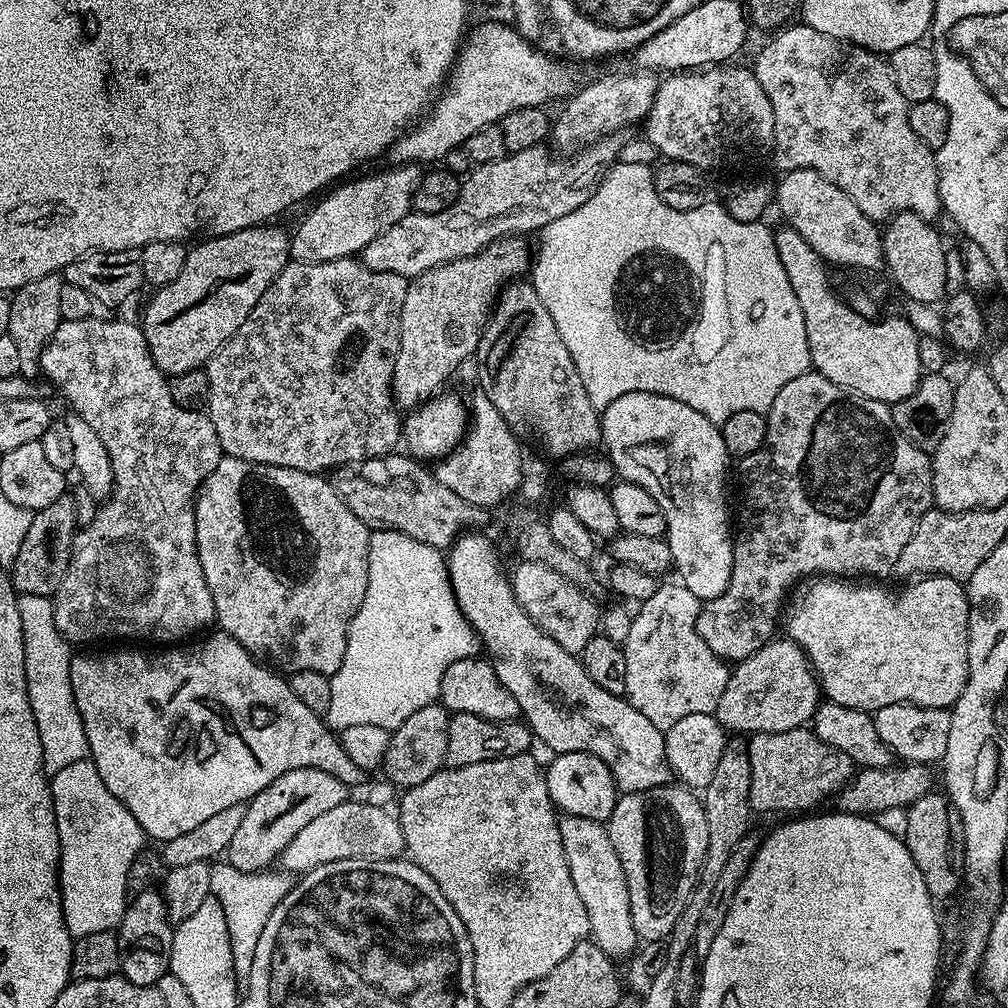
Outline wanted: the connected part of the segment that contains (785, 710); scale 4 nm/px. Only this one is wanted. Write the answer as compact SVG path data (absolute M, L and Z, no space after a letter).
M773 638L729 671L714 715L732 734L785 732L805 727L821 703L820 682L804 649L787 638Z

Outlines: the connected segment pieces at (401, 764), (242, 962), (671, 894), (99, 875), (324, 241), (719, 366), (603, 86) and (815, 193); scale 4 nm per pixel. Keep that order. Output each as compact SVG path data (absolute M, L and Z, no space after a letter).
M439 702L422 706L422 710L414 710L414 714L410 714L410 718L406 718L406 722L399 724L391 733L392 741L386 750L382 772L397 789L407 790L418 786L445 767L449 715L448 709Z
M216 860L210 865L210 892L225 911L226 928L230 933L231 957L234 959L236 987L247 991L250 982L251 967L254 964L255 951L262 936L266 921L282 898L293 888L295 879L291 873L283 870L265 870L263 872L240 871L226 860Z
M672 782L663 784L660 788L651 788L650 790L642 790L641 792L625 792L617 799L614 810L606 822L606 827L610 834L610 842L614 842L614 850L618 854L618 862L622 862L626 890L630 896L630 918L634 918L634 930L637 937L644 942L649 940L667 941L672 935L672 927L678 918L678 914L682 914L682 910L688 901L688 895L692 893L692 888L696 885L696 878L700 875L700 867L706 854L708 831L706 830L706 814L704 813L701 797L693 789L687 786L677 786Z
M90 758L82 762L73 762L71 766L66 766L62 770L51 773L50 783L52 786L52 801L56 811L58 838L60 839L60 867L58 869L60 873L60 901L62 902L62 914L64 915L68 932L73 938L79 938L86 934L98 934L99 932L110 932L119 929L120 920L124 917L124 911L128 909L128 901L130 899L127 890L127 874L130 873L130 866L136 856L146 848L146 837L142 826L138 826L134 814L130 814L130 810L126 810L126 806L121 800L114 798L114 794L110 794L110 790L106 790L106 782L102 782L102 777L98 775L98 770Z
M402 164L388 166L385 172L374 172L361 180L349 179L344 182L349 184L333 187L311 205L313 208L301 218L296 233L291 233L291 259L330 262L363 253L364 248L378 238L378 234L386 234L390 226L402 222L402 218L412 212L412 195L421 175L421 165Z
M624 163L613 164L604 180L594 190L594 194L586 198L586 202L582 202L578 210L570 210L570 214L565 214L563 218L554 218L554 222L540 229L540 249L537 252L535 249L534 259L530 264L530 282L538 298L542 298L546 310L550 310L550 318L554 318L558 334L562 334L562 342L566 342L570 358L574 358L578 378L582 378L582 386L586 386L586 398L590 398L590 402L598 410L603 410L610 406L610 402L614 402L614 398L622 398L622 394L653 392L678 398L678 402L686 402L686 406L694 406L698 414L710 418L717 426L730 418L730 414L738 414L738 410L767 413L774 398L778 398L778 390L782 390L786 382L798 378L812 368L802 306L798 306L794 286L790 286L790 278L786 278L782 258L778 258L773 229L768 229L764 222L742 222L734 218L723 203L705 202L685 212L674 210L666 206L662 198L658 198L649 165Z
M631 70L625 76L604 76L601 80L596 80L593 84L577 87L576 91L563 101L560 117L555 117L550 128L551 143L556 143L560 150L579 150L587 145L594 144L606 136L614 136L623 133L623 128L628 128L631 124L639 125L645 119L654 100L658 76L652 70Z
M795 168L793 172L784 172L781 175L780 185L774 188L774 208L784 215L783 223L792 228L818 254L823 258L824 263L829 266L837 264L840 268L865 268L868 272L876 272L885 267L884 262L884 238L877 221L872 220L862 210L858 210L858 205L854 203L854 198L846 194L846 190L838 190L834 182L822 178L814 170L809 168Z

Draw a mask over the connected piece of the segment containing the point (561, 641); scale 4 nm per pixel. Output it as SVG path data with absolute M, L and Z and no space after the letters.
M520 560L516 573L511 573L512 593L516 600L530 614L530 618L547 636L554 638L562 650L573 654L583 653L586 642L598 634L601 609L596 609L589 593L577 584L571 584L562 574L552 570L550 566L542 566L538 562Z

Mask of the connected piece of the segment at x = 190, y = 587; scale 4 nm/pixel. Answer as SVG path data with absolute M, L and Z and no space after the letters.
M61 320L58 330L50 338L50 342L42 350L39 371L45 372L47 379L72 403L71 411L75 415L86 418L94 430L98 430L98 438L106 446L110 454L110 462L114 470L114 486L112 495L97 507L96 517L89 525L81 527L76 533L72 543L70 554L70 566L66 570L66 578L62 586L57 590L52 605L54 606L54 622L58 630L73 645L88 644L84 646L96 646L99 640L112 640L117 636L124 642L136 642L132 640L157 640L157 645L172 646L177 642L187 641L197 634L203 633L209 623L216 619L214 610L214 598L210 594L210 586L206 586L206 578L202 574L200 559L196 553L196 505L194 497L203 484L205 478L212 473L214 466L218 466L222 455L218 442L218 430L214 430L214 422L203 411L195 408L183 408L174 402L168 385L169 377L154 362L154 358L148 349L148 343L144 337L144 329L139 323L131 324L128 320Z

